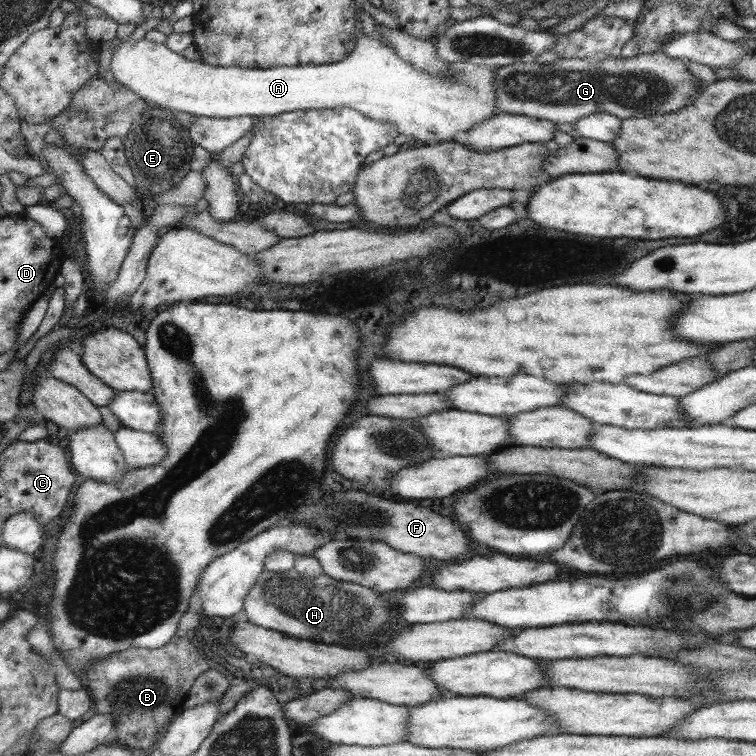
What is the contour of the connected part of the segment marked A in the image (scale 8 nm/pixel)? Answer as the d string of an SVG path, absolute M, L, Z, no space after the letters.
M364 34L357 36L353 51L339 62L317 66L276 66L266 69L211 66L200 60L185 59L176 51L169 50L164 43L149 42L145 39L129 42L127 39L114 47L109 71L115 81L135 92L139 98L148 100L162 109L187 112L192 117L262 117L295 110L351 107L375 121L393 123L397 134L404 134L407 140L425 142L425 144L457 140L461 135L467 134L469 127L498 112L495 110L493 71L489 67L467 61L455 62L449 64L448 74L429 76L425 70L417 70L415 66L401 59L392 47L387 47L377 38Z

